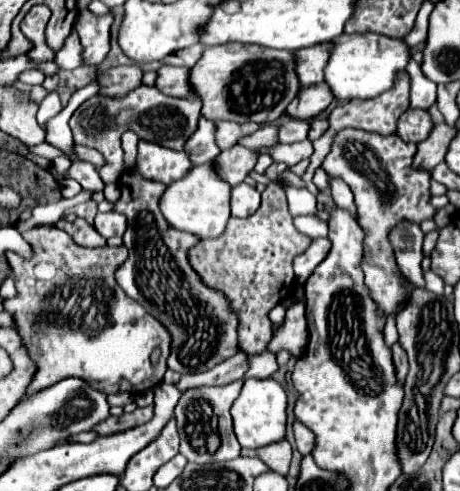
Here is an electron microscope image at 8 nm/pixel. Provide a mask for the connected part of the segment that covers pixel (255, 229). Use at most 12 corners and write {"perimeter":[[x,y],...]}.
{"perimeter":[[281,186],[203,238],[189,264],[237,314],[237,346],[263,354],[269,310],[293,292],[297,232]]}

